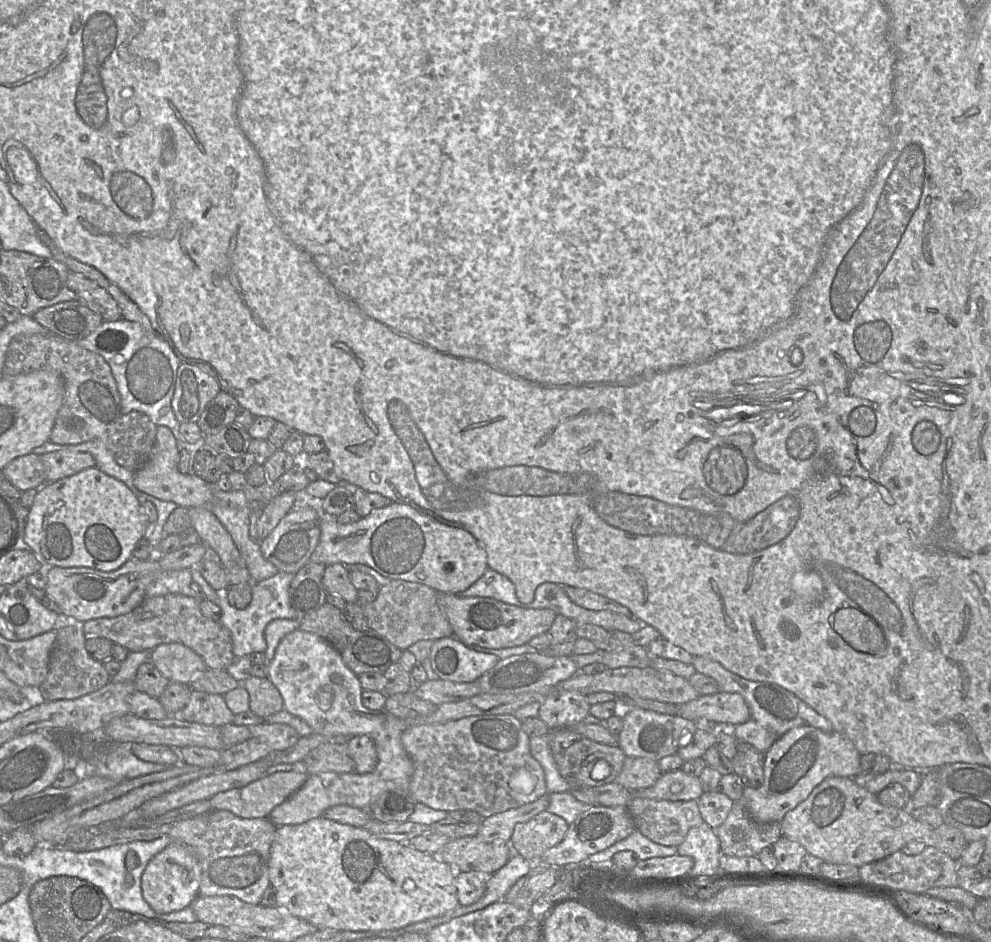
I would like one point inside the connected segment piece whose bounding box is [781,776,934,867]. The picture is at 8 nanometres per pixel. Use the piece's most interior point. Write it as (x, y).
(840, 822)

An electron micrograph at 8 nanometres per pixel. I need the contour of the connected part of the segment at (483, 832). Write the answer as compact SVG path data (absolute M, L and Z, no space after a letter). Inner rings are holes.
M549 793L520 807L486 817L480 824L480 830L475 837L485 843L495 840L510 842L516 824L526 822L547 810L548 805Z

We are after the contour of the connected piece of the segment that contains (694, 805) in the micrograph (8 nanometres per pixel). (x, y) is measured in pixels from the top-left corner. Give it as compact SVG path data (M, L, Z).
M632 797L626 808L635 828L651 841L664 846L678 847L691 828L704 822L697 800L668 801Z

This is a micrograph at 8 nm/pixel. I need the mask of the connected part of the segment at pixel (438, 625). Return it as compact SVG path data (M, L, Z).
M391 580L389 584L380 588L376 600L362 605L369 629L382 635L401 650L408 649L420 640L453 637L453 628L438 605L438 594L438 591L427 585Z

